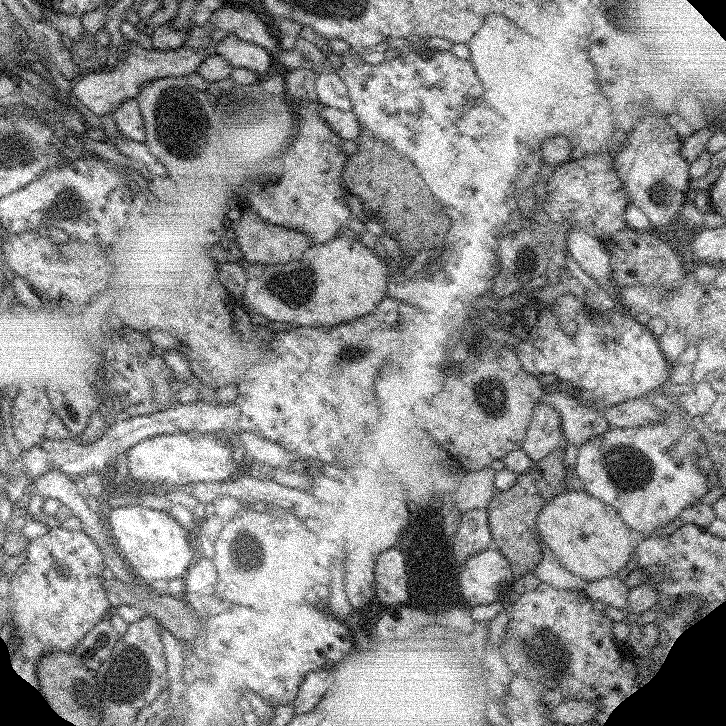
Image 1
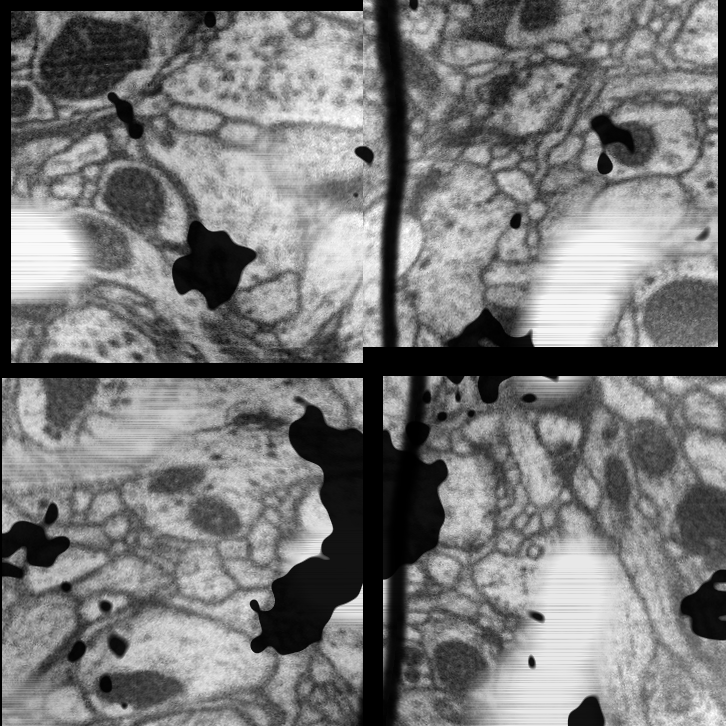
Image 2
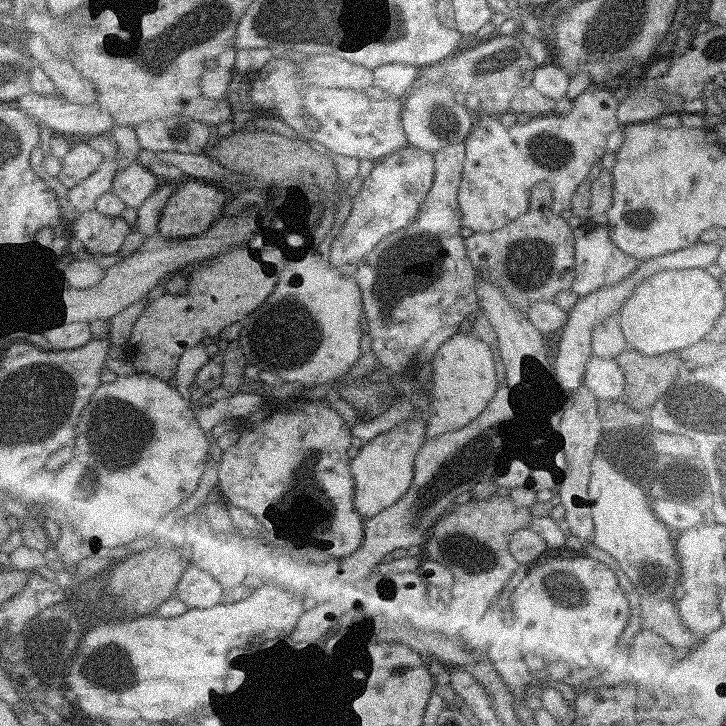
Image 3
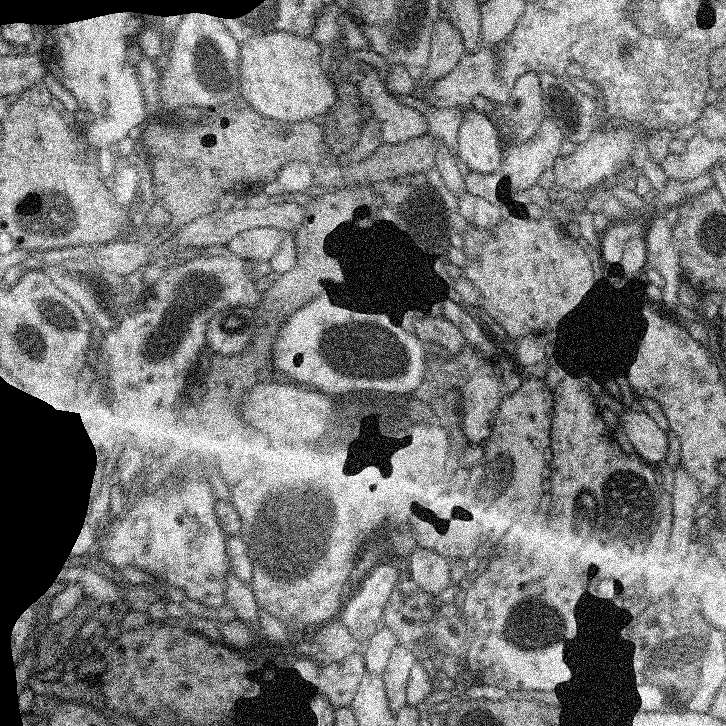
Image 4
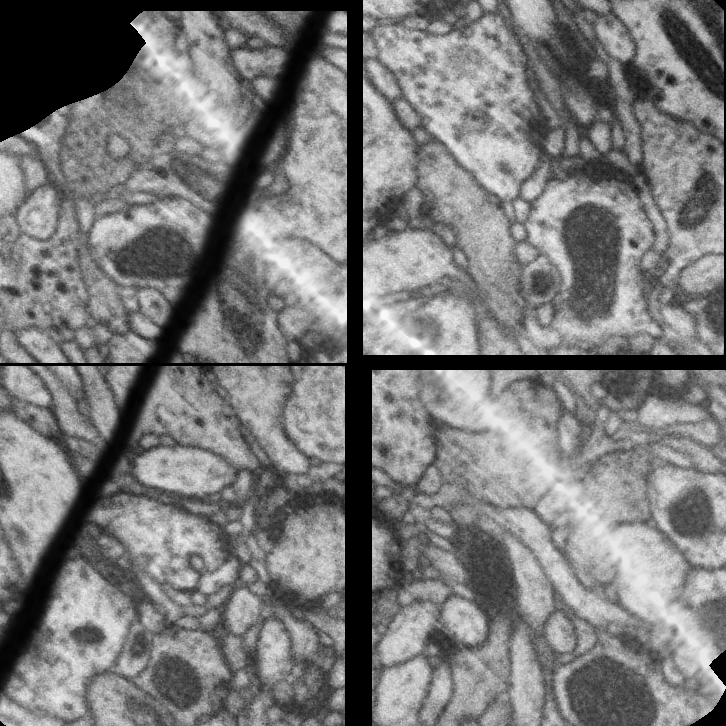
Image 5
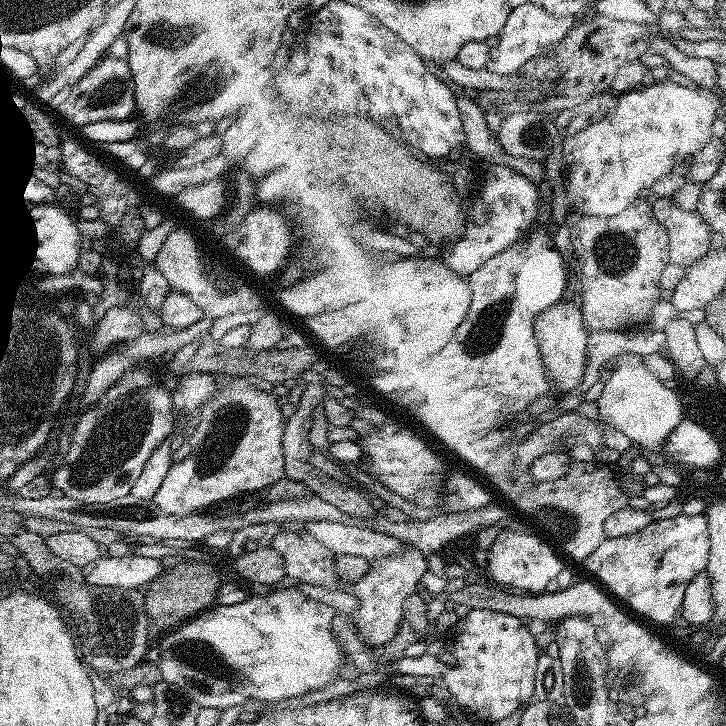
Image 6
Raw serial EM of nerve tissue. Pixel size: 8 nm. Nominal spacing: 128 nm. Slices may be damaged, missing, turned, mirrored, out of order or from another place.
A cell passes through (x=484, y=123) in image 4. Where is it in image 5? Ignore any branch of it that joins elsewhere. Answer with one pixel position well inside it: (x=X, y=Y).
(x=463, y=624)

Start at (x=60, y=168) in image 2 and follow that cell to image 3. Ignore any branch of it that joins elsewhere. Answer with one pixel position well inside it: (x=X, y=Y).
(x=136, y=185)

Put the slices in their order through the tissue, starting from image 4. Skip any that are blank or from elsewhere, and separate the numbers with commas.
4, 5, 2, 1, 6, 3

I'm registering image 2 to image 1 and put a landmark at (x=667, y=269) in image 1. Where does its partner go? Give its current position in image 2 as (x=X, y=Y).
(x=507, y=3)

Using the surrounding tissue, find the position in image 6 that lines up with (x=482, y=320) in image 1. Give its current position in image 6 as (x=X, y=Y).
(x=558, y=222)

